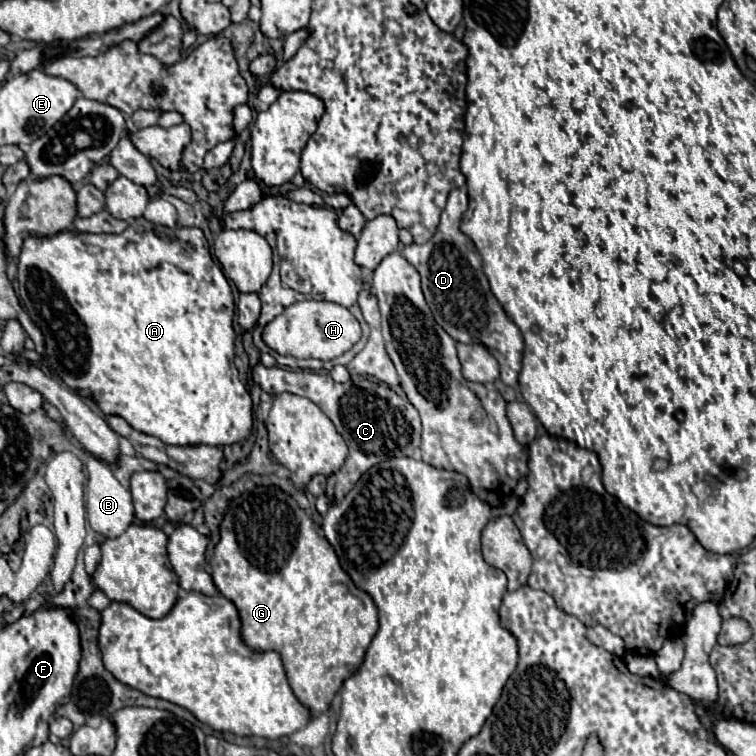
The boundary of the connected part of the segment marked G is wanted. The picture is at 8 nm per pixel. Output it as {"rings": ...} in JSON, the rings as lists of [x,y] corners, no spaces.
{"rings":[[[255,487],[253,491],[243,493],[241,497],[237,497],[229,505],[229,511],[227,511],[227,515],[225,515],[225,519],[221,523],[221,541],[217,543],[215,553],[211,557],[211,567],[213,567],[211,577],[213,577],[215,587],[219,589],[219,593],[223,597],[227,597],[229,601],[233,601],[235,607],[237,607],[237,611],[239,611],[241,639],[245,641],[245,645],[251,647],[253,651],[259,651],[259,653],[263,653],[263,651],[275,651],[275,653],[279,653],[281,659],[283,659],[283,667],[285,667],[285,673],[287,673],[287,679],[289,679],[289,685],[291,685],[295,697],[309,709],[311,717],[319,717],[321,713],[325,713],[329,709],[333,697],[341,691],[343,681],[357,673],[359,665],[365,659],[367,647],[371,645],[371,641],[373,641],[373,637],[375,637],[375,633],[377,633],[379,627],[377,627],[377,609],[375,609],[373,599],[367,593],[359,591],[353,585],[353,581],[349,579],[349,575],[345,575],[345,571],[341,569],[339,559],[337,559],[337,555],[333,551],[333,547],[329,547],[329,541],[327,539],[319,537],[319,533],[317,533],[311,517],[303,509],[297,507],[297,503],[295,503],[295,499],[291,495],[283,493],[281,489],[277,489],[277,487]]]}

